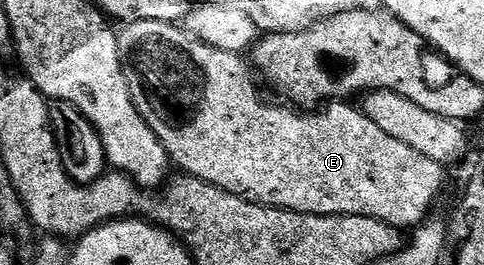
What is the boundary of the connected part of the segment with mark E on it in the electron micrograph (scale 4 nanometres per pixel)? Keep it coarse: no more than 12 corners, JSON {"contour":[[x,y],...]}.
{"contour":[[119,32],[170,161],[247,202],[430,219],[446,165],[360,107],[268,104],[244,55]]}

